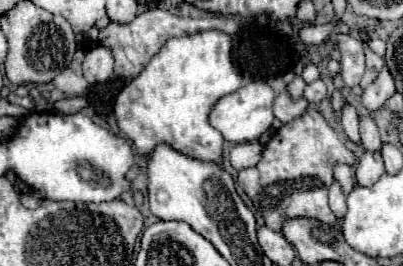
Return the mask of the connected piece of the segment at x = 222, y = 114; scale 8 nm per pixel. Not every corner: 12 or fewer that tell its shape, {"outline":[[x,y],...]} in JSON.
{"outline":[[263,80],[219,98],[209,124],[227,142],[259,140],[273,124]]}

